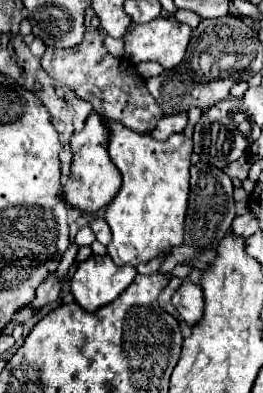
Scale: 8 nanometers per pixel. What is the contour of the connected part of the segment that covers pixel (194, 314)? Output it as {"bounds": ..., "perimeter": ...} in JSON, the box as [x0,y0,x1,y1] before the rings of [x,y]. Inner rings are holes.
{"bounds":[172,283,204,327],"perimeter":[[[182,283],[172,297],[172,305],[182,315],[186,325],[192,327],[202,317],[202,309],[204,309],[204,297],[200,285]]]}

